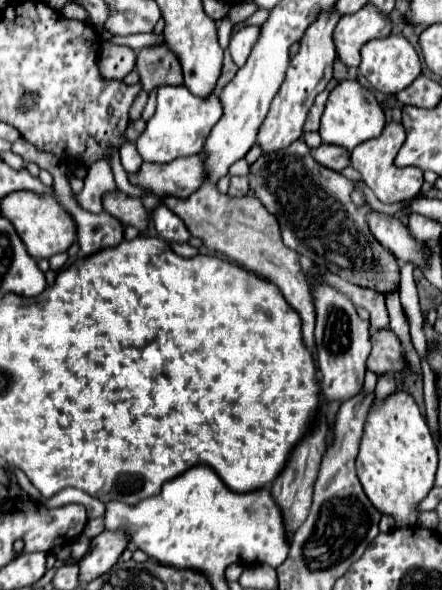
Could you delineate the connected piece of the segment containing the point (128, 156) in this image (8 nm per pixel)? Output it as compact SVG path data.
M127 142L127 144L123 144L123 148L119 152L121 152L121 162L123 162L125 172L129 172L129 174L137 172L139 166L143 164L143 160L141 160L135 144L133 142Z

